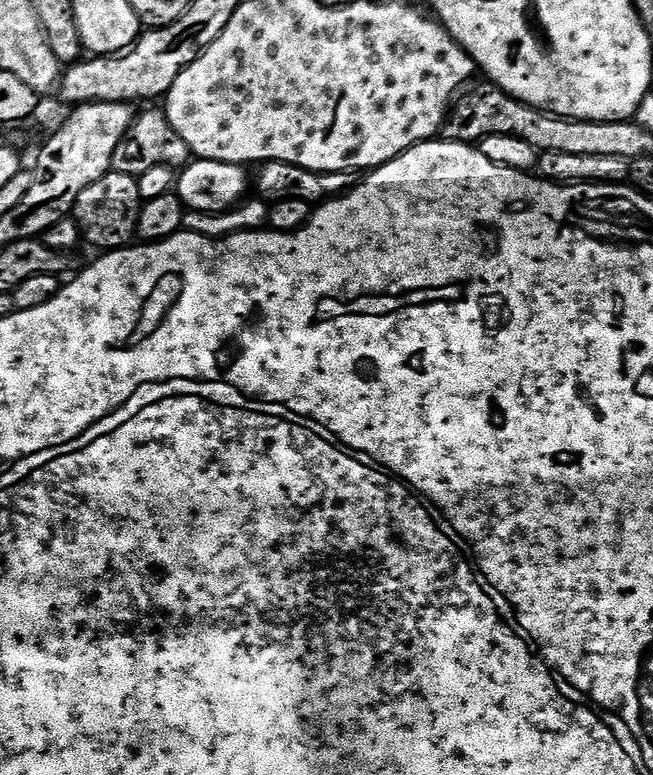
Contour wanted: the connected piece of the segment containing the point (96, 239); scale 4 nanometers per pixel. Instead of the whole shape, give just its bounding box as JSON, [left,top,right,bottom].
[70,170,141,250]

